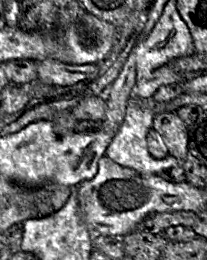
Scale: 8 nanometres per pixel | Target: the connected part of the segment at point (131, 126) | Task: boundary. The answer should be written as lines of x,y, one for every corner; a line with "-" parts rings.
135,96
131,97
126,106
122,126
107,147
105,156
123,167
134,169
145,174
159,175
164,170
169,170
176,166
182,166
183,161
170,155
163,159
155,159
149,153
146,139
148,132
153,127
153,121
156,115
157,114
155,114
150,108
146,107
139,98

